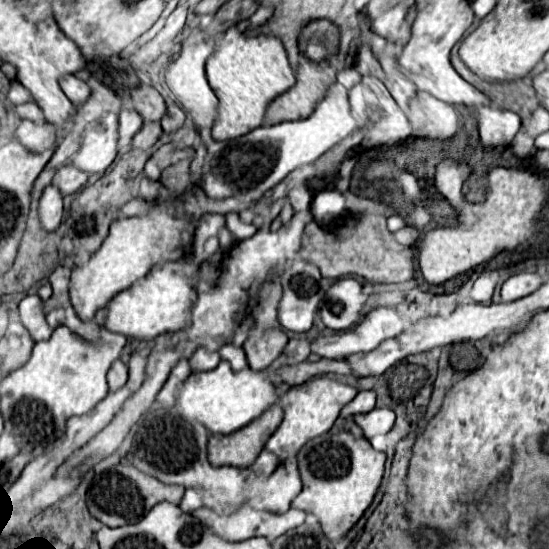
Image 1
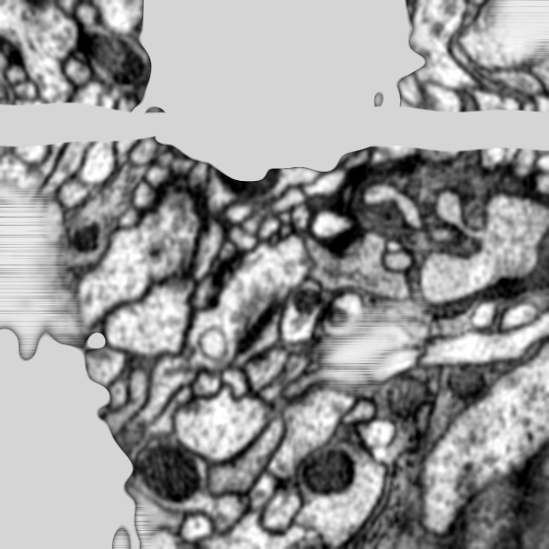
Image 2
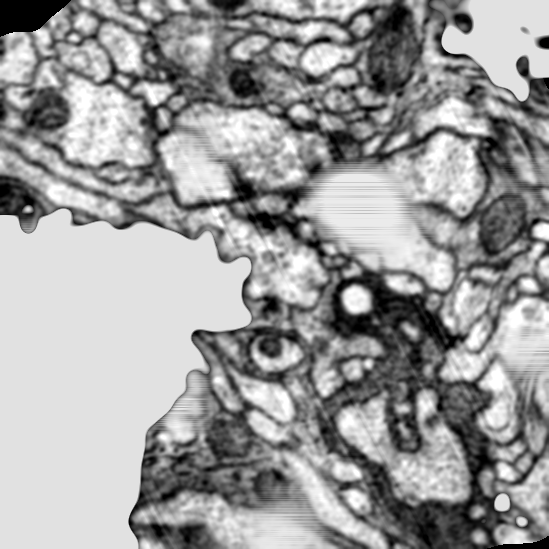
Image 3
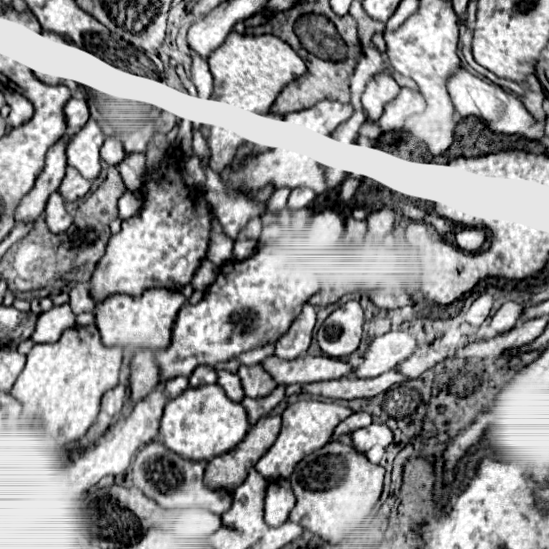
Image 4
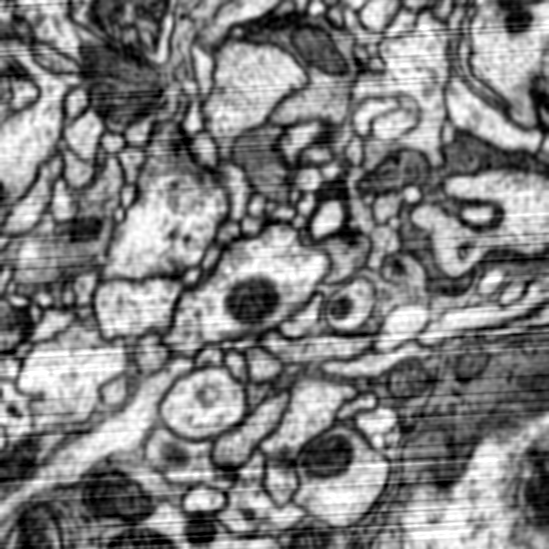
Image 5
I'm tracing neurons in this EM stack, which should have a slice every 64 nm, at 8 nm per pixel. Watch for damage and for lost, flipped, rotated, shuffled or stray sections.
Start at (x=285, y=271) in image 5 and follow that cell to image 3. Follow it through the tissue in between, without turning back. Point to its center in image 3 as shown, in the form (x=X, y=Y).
(x=264, y=259)

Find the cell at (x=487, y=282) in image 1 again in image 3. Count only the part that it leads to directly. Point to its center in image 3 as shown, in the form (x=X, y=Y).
(x=351, y=473)

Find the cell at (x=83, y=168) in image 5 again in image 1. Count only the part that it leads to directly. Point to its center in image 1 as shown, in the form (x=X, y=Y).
(x=67, y=179)

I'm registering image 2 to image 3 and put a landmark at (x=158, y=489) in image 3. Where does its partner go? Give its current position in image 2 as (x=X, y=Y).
(x=425, y=482)

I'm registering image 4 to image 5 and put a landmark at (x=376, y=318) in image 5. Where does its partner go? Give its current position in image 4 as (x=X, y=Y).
(x=369, y=344)

